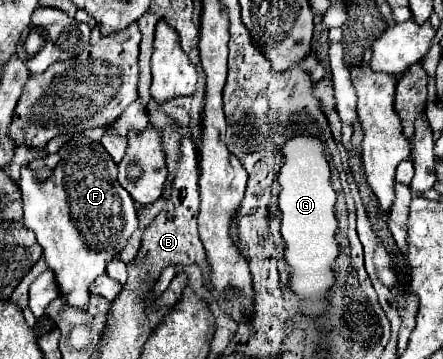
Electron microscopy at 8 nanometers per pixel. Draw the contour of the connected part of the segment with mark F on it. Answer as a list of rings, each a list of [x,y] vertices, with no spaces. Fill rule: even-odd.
[[[78,136],[72,142],[66,142],[60,150],[60,162],[52,170],[52,176],[48,180],[38,180],[38,174],[22,166],[22,176],[20,176],[20,190],[24,198],[24,224],[34,230],[38,244],[44,250],[44,258],[48,262],[48,268],[56,274],[62,298],[66,304],[74,308],[86,308],[88,304],[88,286],[106,272],[108,260],[118,256],[122,248],[128,244],[128,238],[132,232],[138,228],[138,218],[136,218],[136,208],[132,196],[118,184],[116,174],[118,166],[114,160],[110,160],[110,154],[102,148],[102,144]]]

